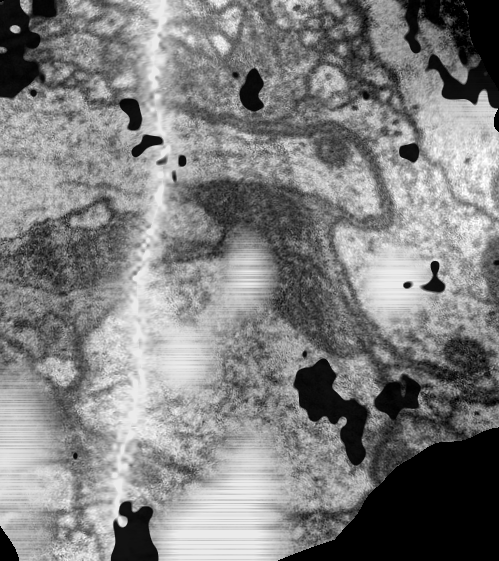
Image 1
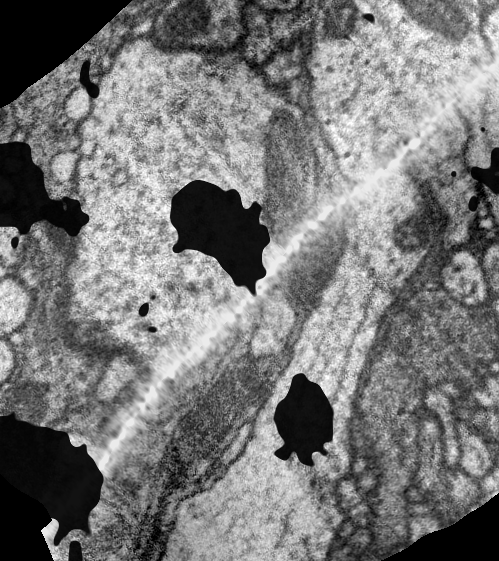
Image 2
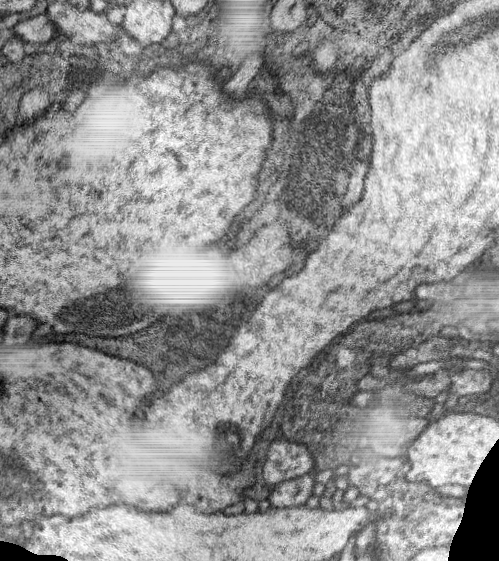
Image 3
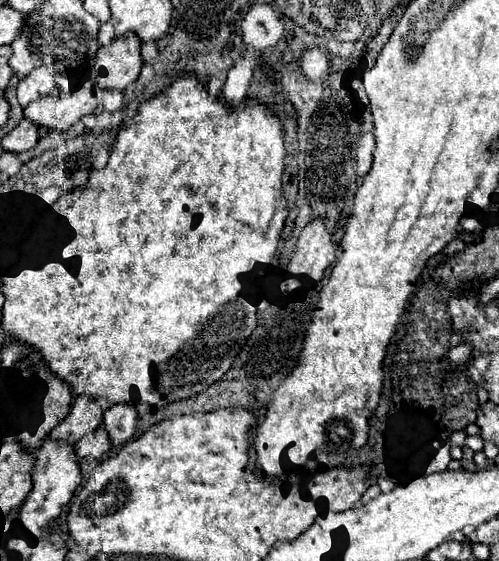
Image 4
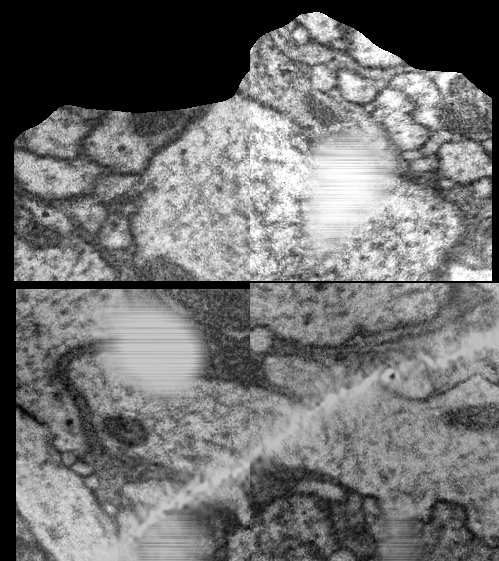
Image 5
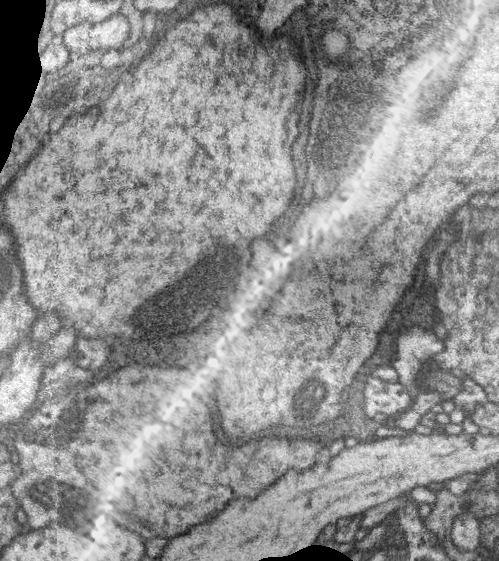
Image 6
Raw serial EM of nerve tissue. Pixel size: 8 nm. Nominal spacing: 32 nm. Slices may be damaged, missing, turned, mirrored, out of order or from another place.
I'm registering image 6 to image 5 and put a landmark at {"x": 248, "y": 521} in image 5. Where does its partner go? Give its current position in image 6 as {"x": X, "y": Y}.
{"x": 440, "y": 344}

